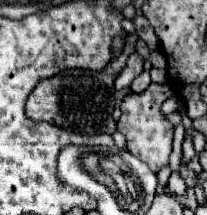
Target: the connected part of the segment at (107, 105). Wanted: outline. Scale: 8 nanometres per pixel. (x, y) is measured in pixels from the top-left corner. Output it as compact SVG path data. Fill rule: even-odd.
M129 41L117 59L113 59L105 69L101 71L89 71L89 69L65 69L49 79L43 79L29 95L25 111L27 117L33 121L47 121L57 127L63 127L73 133L85 133L85 135L97 135L97 133L115 133L115 121L111 117L113 113L113 101L115 101L115 89L113 81L115 75L123 69L127 63L127 57L133 53L133 43Z

